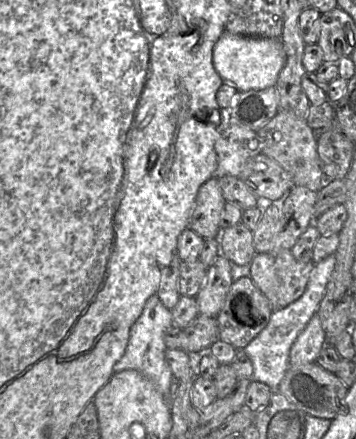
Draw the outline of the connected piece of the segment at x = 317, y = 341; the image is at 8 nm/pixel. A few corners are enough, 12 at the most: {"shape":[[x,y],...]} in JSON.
{"shape":[[315,314],[294,341],[289,367],[316,362],[327,343]]}

